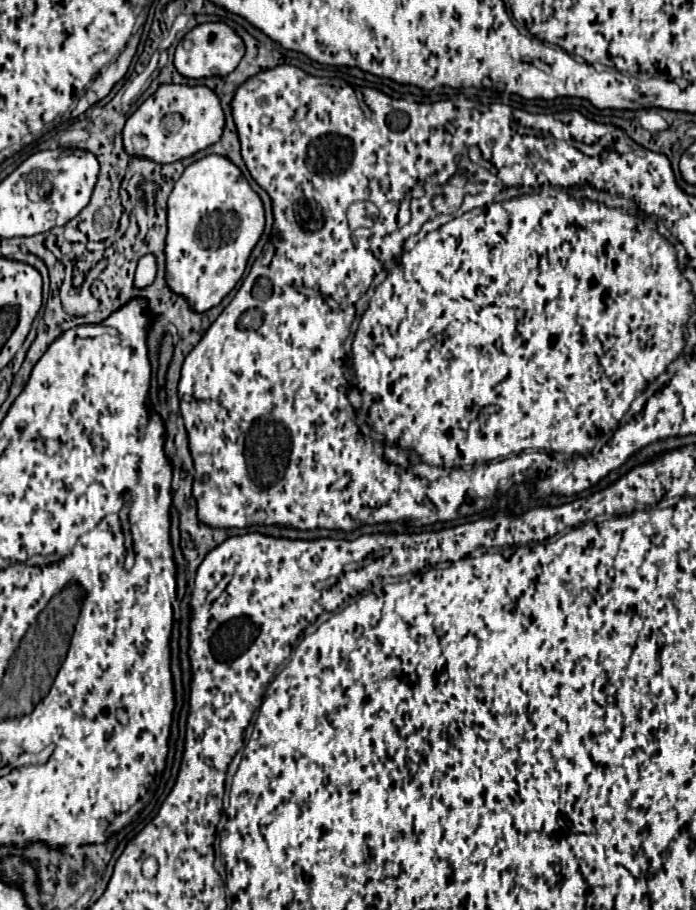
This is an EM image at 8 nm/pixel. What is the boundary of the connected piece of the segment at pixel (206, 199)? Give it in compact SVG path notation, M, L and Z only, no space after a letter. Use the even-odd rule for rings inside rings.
M208 155L194 161L176 181L168 197L168 233L166 233L166 285L176 295L182 295L198 313L216 307L240 281L248 255L264 231L264 209L260 197L252 191L240 169L222 155Z

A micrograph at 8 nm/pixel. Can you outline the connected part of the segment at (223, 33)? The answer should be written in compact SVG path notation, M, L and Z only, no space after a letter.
M202 23L194 27L186 39L192 43L190 49L176 47L174 67L182 77L202 79L202 77L224 77L236 69L244 57L244 41L224 23Z

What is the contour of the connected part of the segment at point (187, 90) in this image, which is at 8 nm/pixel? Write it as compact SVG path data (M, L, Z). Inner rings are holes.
M160 85L154 95L150 95L126 121L122 129L122 143L128 155L138 155L154 163L174 163L214 145L224 127L224 113L218 95L208 87L188 87L188 85ZM166 115L180 115L182 125L172 127L164 121Z

